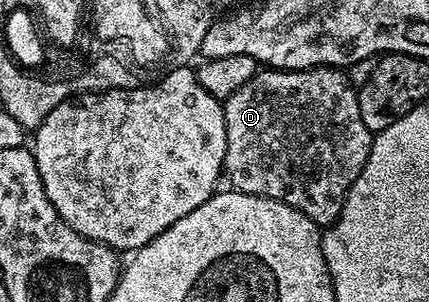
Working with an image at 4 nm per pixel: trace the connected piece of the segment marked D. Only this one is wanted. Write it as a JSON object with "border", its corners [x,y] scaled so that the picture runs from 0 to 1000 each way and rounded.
{"border":[[[716,225],[706,238],[674,238],[667,232],[604,232],[597,235],[590,258],[580,258],[580,272],[571,272],[571,285],[562,285],[562,298],[552,298],[552,311],[543,311],[529,331],[517,334],[520,374],[524,377],[524,430],[529,434],[529,493],[524,497],[524,523],[520,526],[520,553],[524,560],[527,593],[538,593],[536,619],[550,636],[569,636],[583,649],[615,649],[629,662],[655,669],[664,682],[683,682],[683,695],[692,695],[702,709],[711,709],[734,742],[746,748],[769,748],[781,738],[781,728],[795,709],[800,672],[809,652],[811,629],[823,616],[828,593],[841,576],[841,563],[851,550],[851,536],[860,523],[860,497],[865,493],[865,470],[869,444],[851,417],[851,404],[841,404],[841,351],[837,348],[837,311],[832,291],[818,278],[809,255],[807,235],[788,225]]]}

